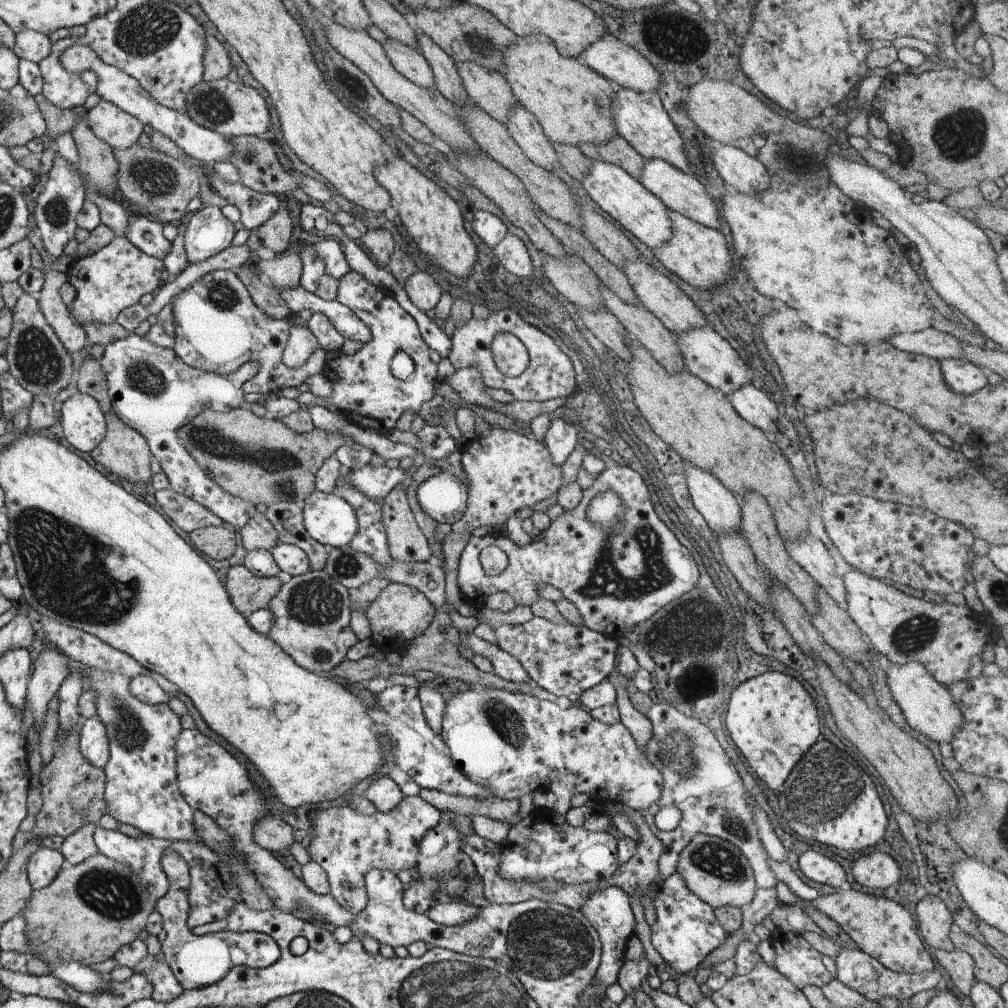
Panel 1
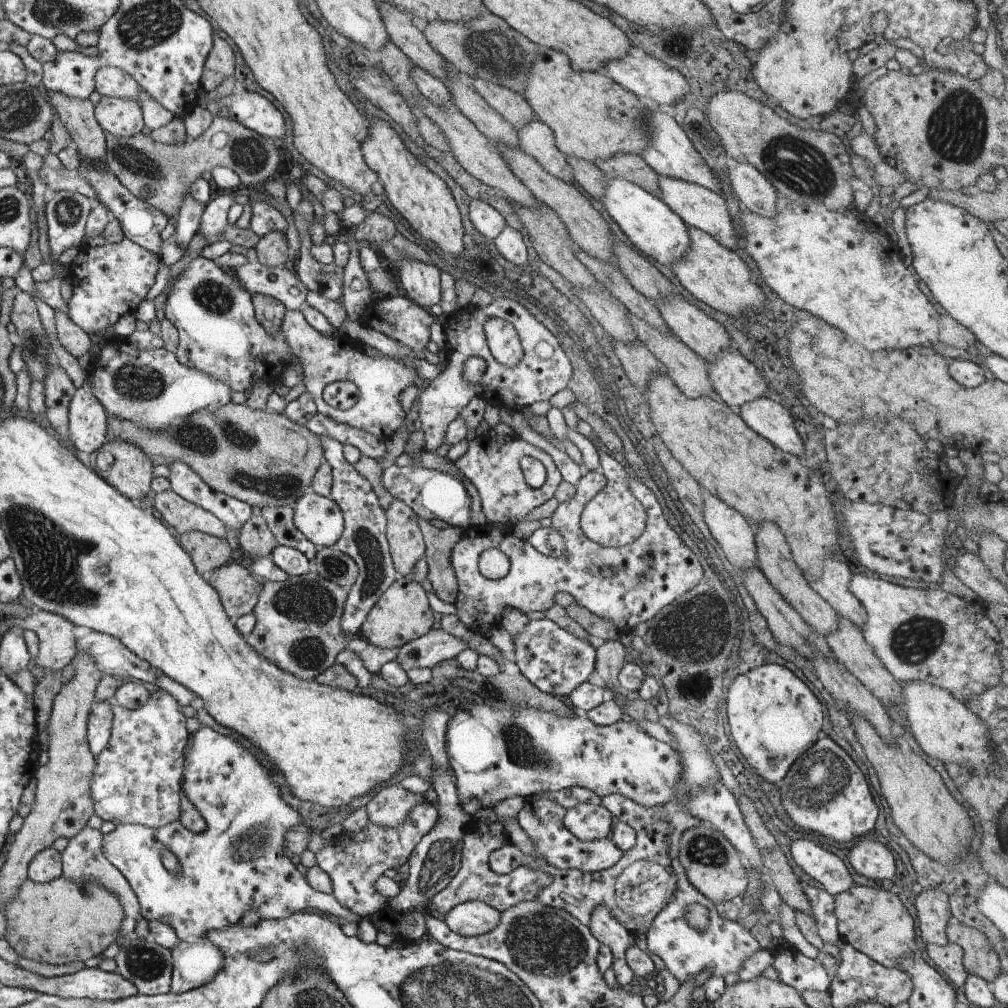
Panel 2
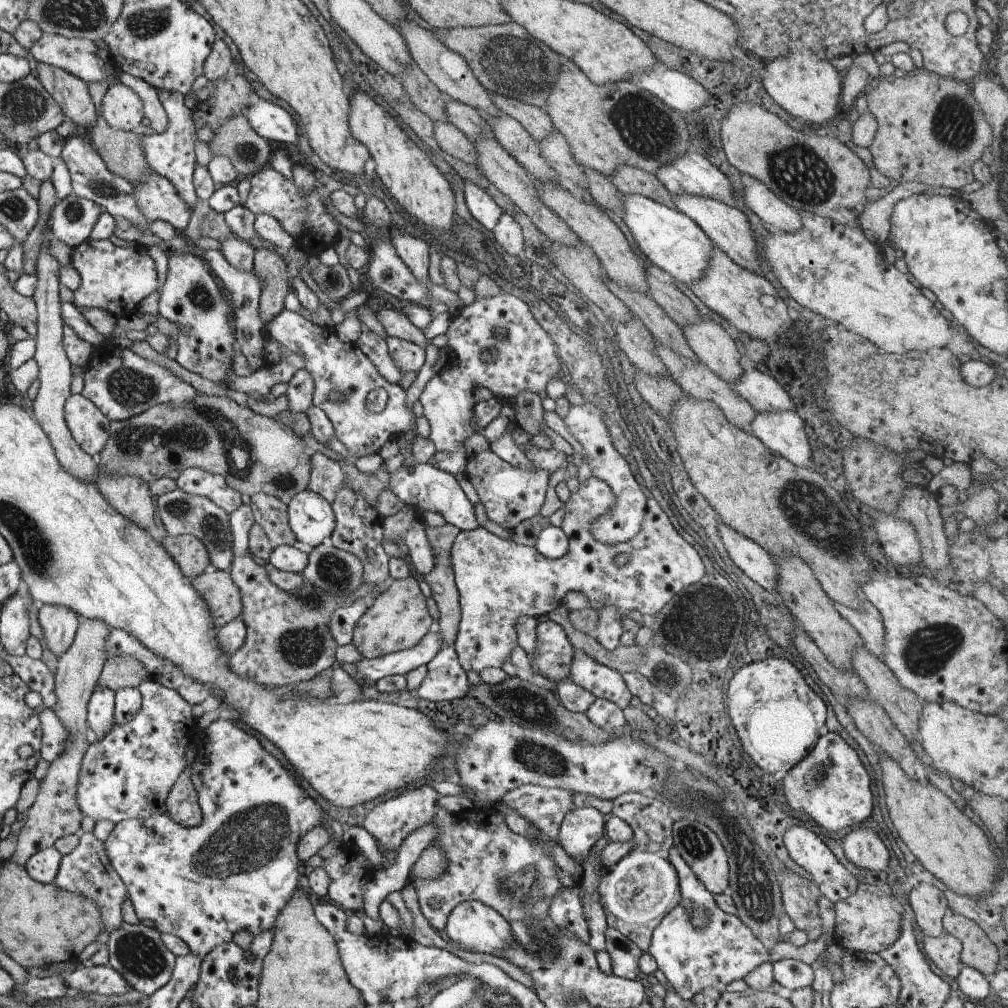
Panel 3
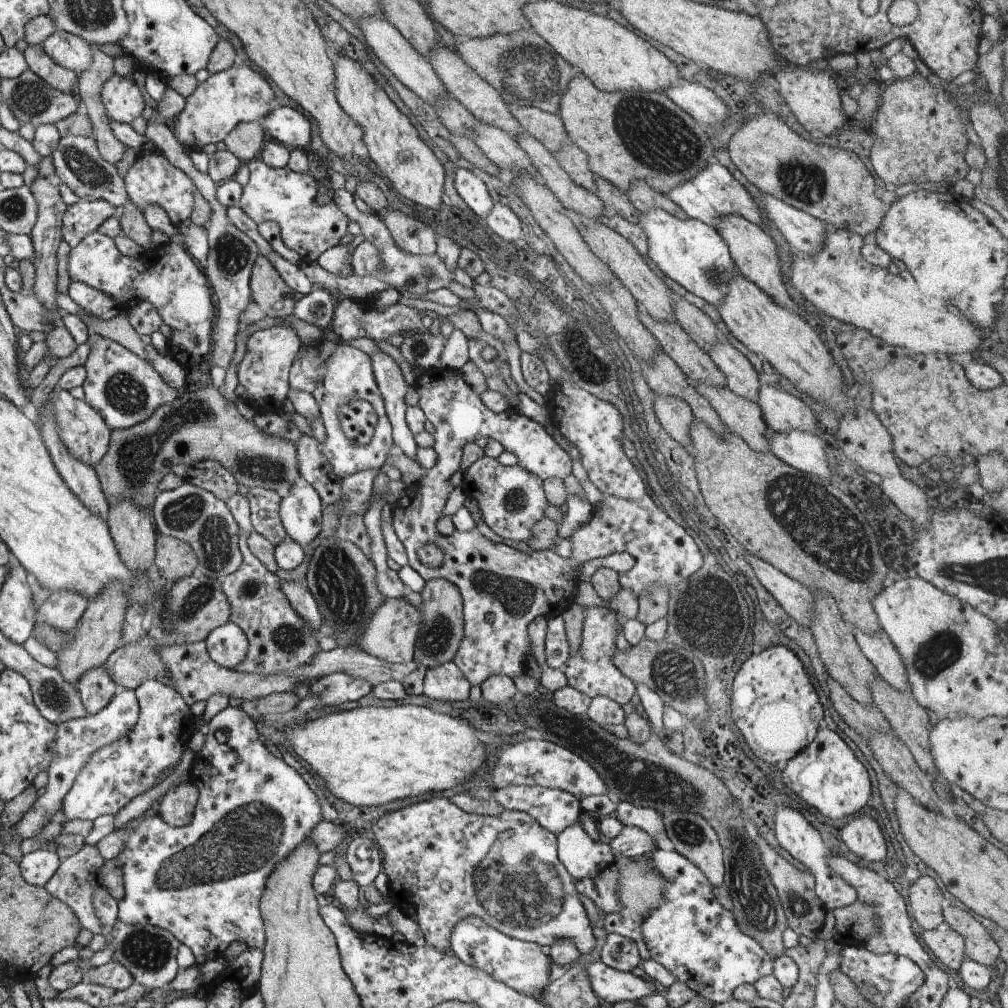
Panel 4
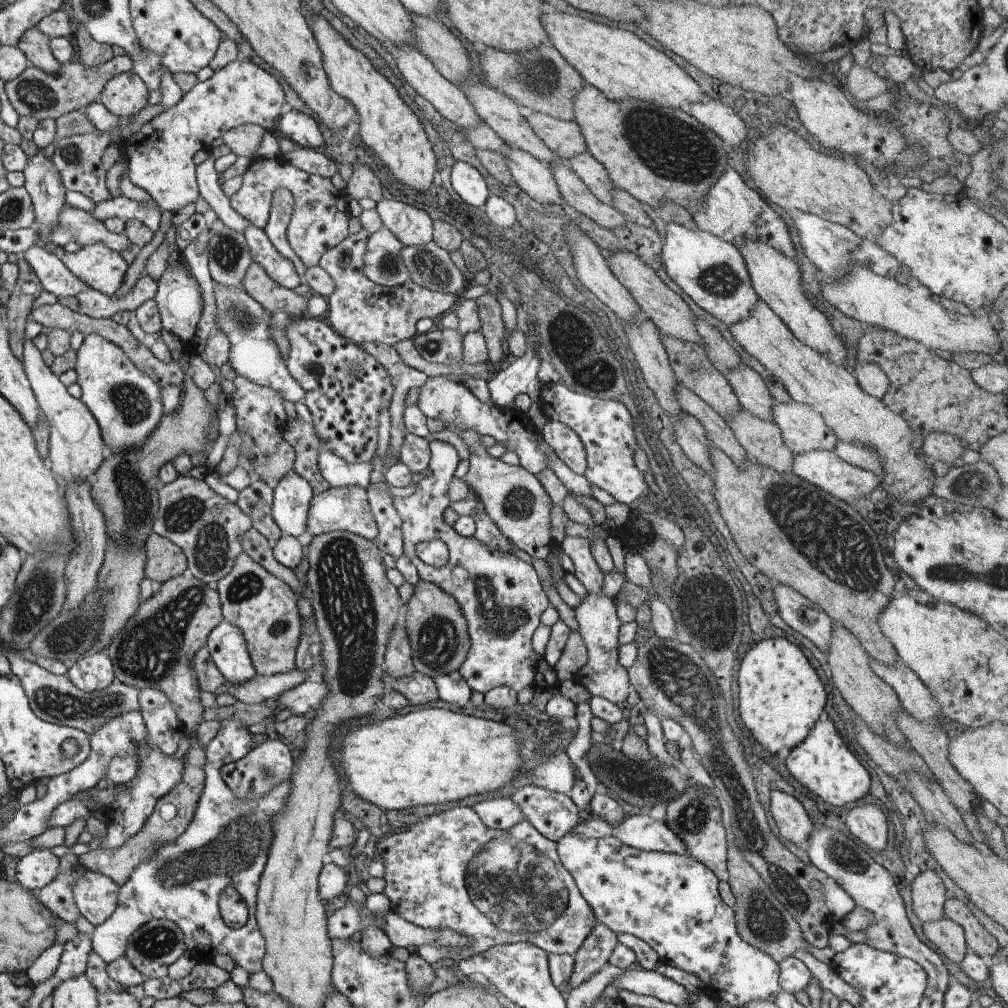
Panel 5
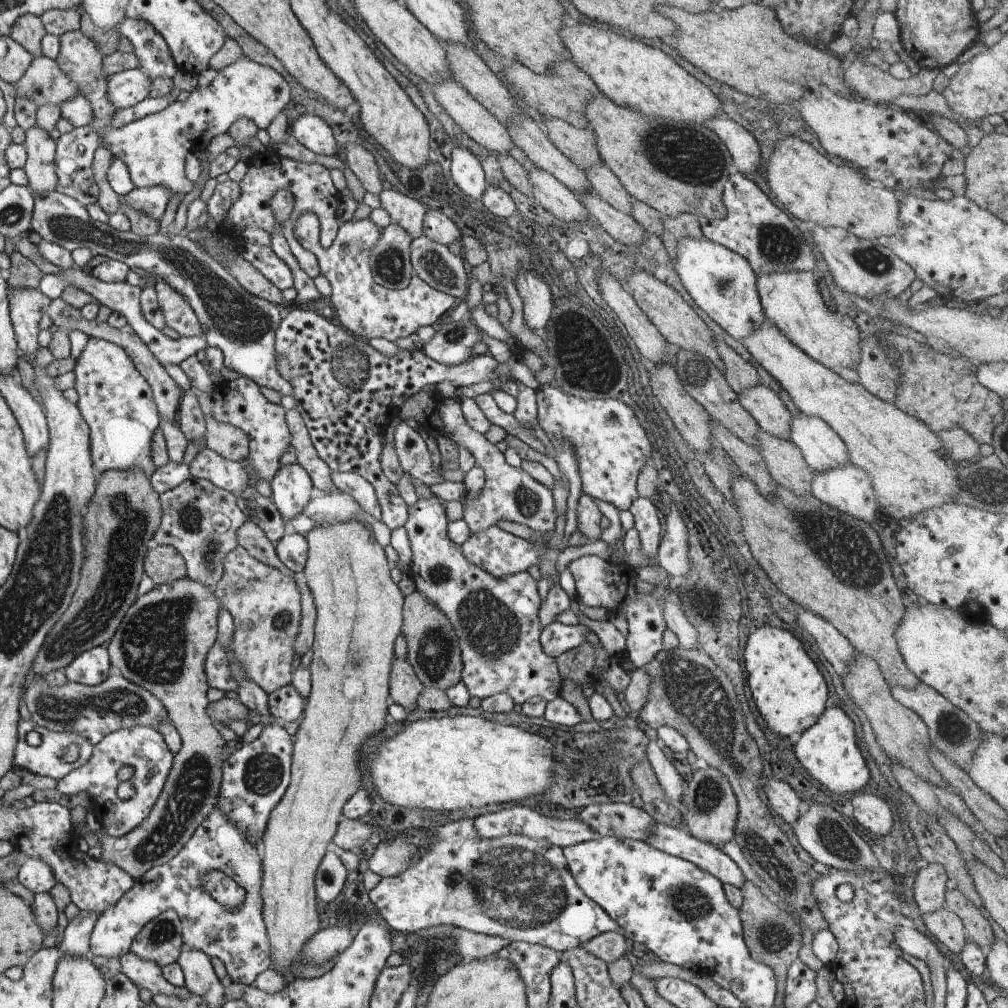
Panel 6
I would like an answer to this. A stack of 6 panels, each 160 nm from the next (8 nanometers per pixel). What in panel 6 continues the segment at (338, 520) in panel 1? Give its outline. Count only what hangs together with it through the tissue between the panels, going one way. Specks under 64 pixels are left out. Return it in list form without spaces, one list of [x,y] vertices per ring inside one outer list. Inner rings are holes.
[[[300,464],[281,466],[271,486],[271,498],[286,523],[302,514],[311,500],[312,478]]]

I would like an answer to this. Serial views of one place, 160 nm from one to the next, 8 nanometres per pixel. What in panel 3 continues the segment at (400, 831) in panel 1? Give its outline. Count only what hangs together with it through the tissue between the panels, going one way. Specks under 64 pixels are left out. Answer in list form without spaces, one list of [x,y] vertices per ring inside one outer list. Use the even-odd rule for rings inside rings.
[[[353,842],[344,844],[343,851],[323,860],[330,875],[329,896],[344,910],[363,909],[363,896],[372,880],[374,868],[366,868],[368,859]]]

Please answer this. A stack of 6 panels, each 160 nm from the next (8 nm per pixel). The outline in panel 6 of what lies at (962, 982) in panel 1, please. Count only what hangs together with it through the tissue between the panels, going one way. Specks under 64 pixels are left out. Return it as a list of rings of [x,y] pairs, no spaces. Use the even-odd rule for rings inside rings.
[[[947,907],[930,914],[923,914],[924,924],[930,934],[954,954],[961,954],[967,944],[962,920]]]

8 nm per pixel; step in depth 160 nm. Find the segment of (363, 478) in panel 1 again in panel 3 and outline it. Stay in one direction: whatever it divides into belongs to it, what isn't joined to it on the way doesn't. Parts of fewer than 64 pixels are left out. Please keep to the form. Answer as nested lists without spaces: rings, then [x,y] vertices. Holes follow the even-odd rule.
[[[403,456],[402,465],[396,469],[396,472],[389,474],[388,482],[390,490],[406,506],[416,507],[422,512],[427,510],[439,512],[448,523],[458,527],[461,531],[469,531],[479,526],[474,515],[474,506],[468,501],[453,474],[448,474],[435,466],[428,466],[428,463],[425,462],[407,467],[407,457]]]

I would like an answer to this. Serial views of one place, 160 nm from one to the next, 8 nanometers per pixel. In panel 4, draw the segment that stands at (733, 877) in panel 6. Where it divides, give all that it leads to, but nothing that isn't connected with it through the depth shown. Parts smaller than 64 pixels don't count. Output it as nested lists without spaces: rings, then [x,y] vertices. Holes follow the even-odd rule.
[[[624,825],[618,836],[609,840],[609,844],[616,858],[633,858],[647,855],[656,846],[656,840],[636,826]]]

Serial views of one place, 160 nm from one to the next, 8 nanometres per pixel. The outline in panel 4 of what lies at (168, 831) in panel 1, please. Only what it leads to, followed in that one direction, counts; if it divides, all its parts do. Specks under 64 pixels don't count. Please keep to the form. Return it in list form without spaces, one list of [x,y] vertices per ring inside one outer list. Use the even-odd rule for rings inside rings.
[[[161,677],[146,680],[145,683],[135,690],[138,703],[140,705],[140,719],[129,735],[121,740],[116,740],[113,744],[106,744],[106,747],[98,748],[93,756],[90,756],[89,764],[82,768],[81,775],[78,776],[73,788],[66,794],[63,801],[62,812],[69,817],[69,821],[75,819],[94,821],[104,815],[116,816],[121,808],[139,795],[144,794],[153,786],[156,786],[157,779],[165,774],[166,769],[170,769],[172,764],[176,764],[196,728],[194,716],[190,714],[190,708],[186,706],[188,702],[184,700],[180,693],[170,685],[164,683]]]

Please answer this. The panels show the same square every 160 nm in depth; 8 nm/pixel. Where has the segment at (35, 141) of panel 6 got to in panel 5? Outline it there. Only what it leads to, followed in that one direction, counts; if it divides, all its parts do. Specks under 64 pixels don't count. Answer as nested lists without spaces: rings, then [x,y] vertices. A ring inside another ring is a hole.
[[[40,151],[29,158],[24,168],[24,187],[36,206],[35,227],[38,236],[40,240],[50,242],[50,234],[58,224],[58,216],[65,204],[67,190],[51,158],[46,158]]]

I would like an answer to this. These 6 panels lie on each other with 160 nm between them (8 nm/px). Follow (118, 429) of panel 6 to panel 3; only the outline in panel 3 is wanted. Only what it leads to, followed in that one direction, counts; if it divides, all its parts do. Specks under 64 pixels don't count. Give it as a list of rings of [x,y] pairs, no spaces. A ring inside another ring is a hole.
[[[113,343],[98,352],[93,351],[84,368],[84,388],[81,392],[90,399],[111,422],[127,421],[160,403],[183,407],[193,402],[198,392],[158,363],[140,358],[132,349]]]

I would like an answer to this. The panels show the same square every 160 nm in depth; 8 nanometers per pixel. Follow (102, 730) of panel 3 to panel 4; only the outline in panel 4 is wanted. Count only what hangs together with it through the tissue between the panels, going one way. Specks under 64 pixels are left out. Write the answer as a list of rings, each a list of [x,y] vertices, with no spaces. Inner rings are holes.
[[[105,665],[86,672],[78,683],[77,690],[88,715],[96,715],[100,710],[104,710],[119,691],[112,678],[108,676]]]

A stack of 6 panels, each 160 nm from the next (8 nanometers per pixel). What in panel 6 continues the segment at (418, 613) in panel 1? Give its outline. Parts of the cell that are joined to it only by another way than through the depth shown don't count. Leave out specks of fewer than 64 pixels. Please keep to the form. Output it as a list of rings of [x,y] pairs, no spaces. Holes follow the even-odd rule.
[[[394,658],[389,677],[389,696],[394,698],[394,702],[406,711],[415,710],[416,700],[423,688],[407,658]]]

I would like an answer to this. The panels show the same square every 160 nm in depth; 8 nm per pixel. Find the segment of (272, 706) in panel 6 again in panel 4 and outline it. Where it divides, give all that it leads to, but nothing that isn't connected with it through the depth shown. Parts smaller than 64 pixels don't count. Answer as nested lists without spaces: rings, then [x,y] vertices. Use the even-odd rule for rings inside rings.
[[[344,672],[321,677],[311,687],[311,694],[320,696],[323,706],[340,706],[344,702],[356,702],[372,691],[370,680],[356,678]]]

